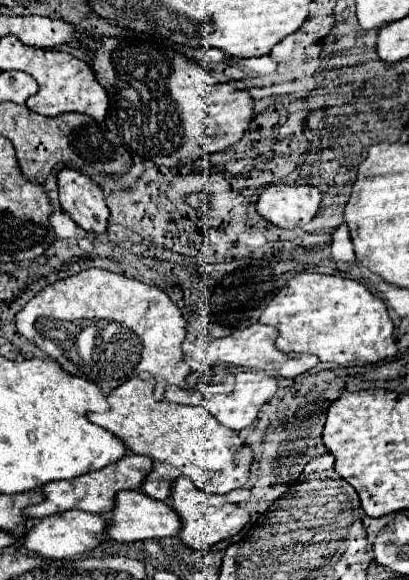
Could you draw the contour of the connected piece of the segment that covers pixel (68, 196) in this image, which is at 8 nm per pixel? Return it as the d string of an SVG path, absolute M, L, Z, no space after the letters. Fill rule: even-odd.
M69 168L59 172L57 182L61 206L71 216L71 220L87 232L105 234L109 208L103 200L101 188L89 176Z

